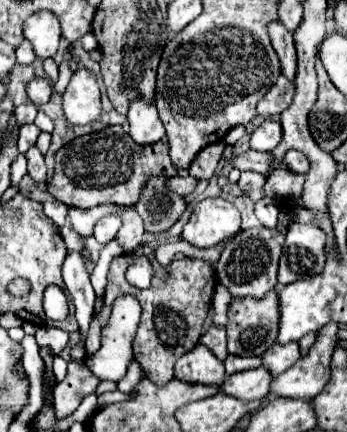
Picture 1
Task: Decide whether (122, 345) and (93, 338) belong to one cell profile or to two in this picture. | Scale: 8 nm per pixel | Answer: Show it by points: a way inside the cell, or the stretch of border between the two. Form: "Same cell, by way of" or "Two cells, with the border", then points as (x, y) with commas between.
Two cells, with the border (87, 356), (94, 355), (100, 349), (100, 345), (102, 345), (102, 327), (109, 319), (113, 303)

